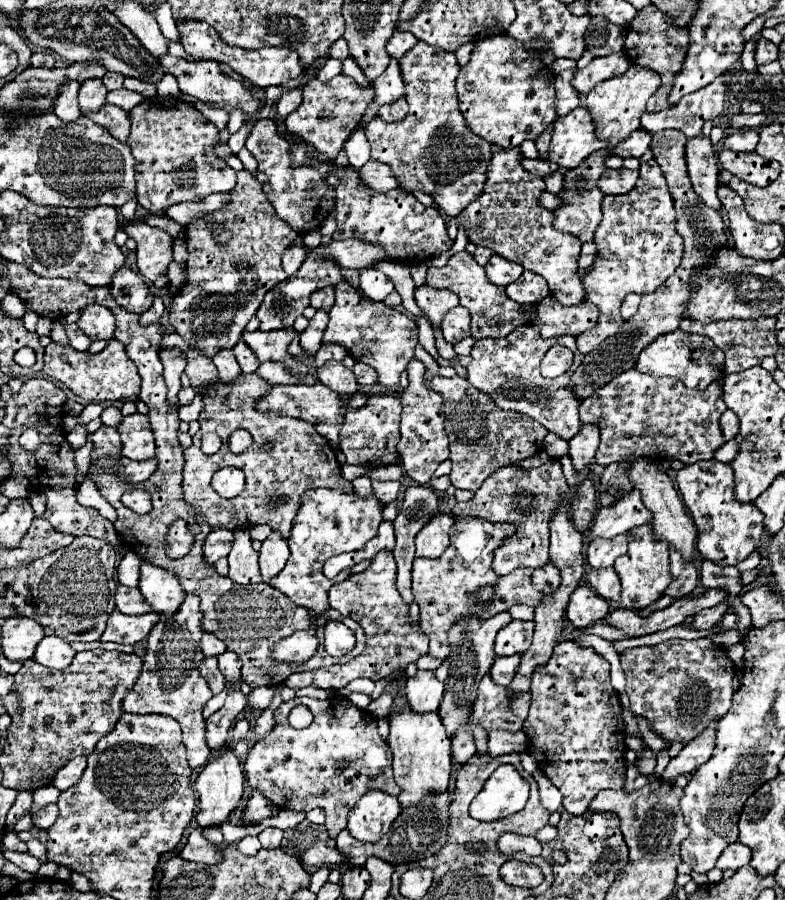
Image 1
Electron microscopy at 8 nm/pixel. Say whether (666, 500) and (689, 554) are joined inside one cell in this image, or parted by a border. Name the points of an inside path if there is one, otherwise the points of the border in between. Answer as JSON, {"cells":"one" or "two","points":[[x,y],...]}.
{"cells":"one","points":[[677,519]]}

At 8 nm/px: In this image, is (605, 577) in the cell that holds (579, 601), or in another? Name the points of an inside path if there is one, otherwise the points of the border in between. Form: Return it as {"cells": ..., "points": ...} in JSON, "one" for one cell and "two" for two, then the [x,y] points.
{"cells":"two","points":[[585,583],[589,585],[591,589],[594,589],[596,591],[596,594],[599,594],[602,598],[609,600],[609,603],[611,603],[612,605]]}

